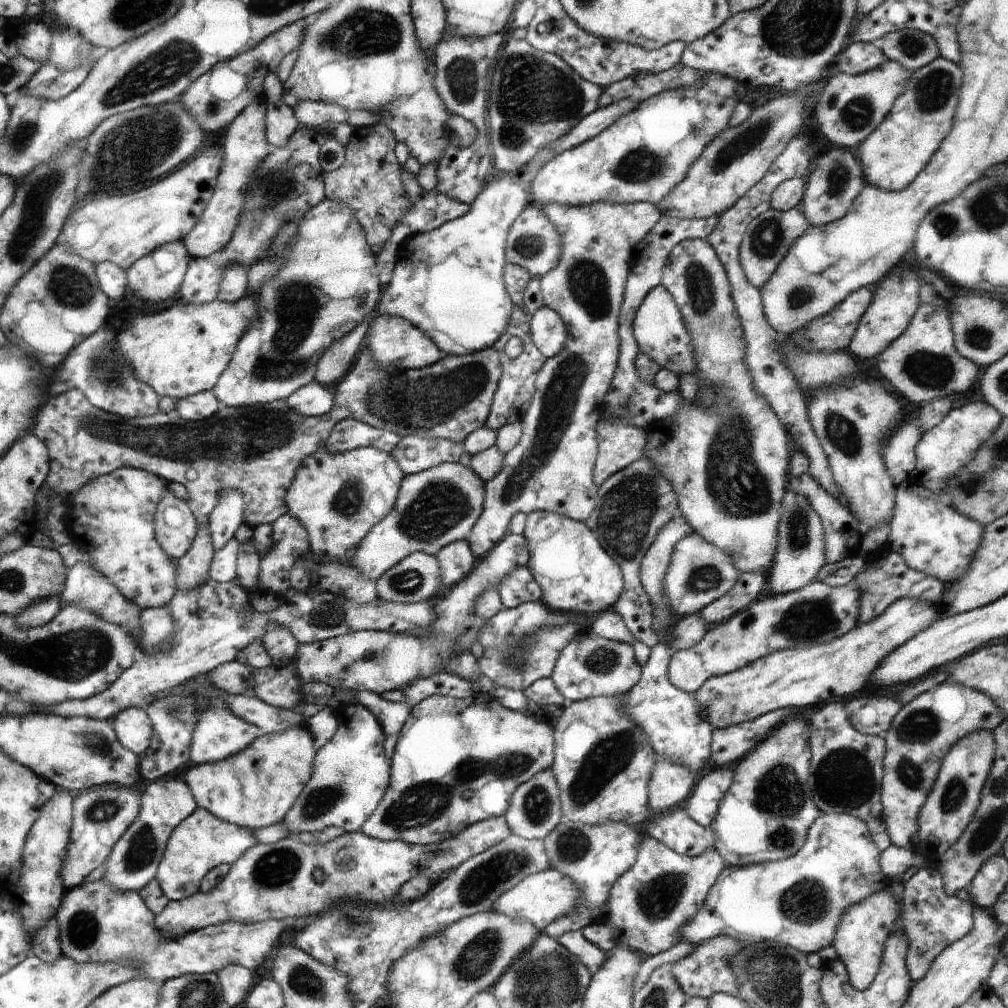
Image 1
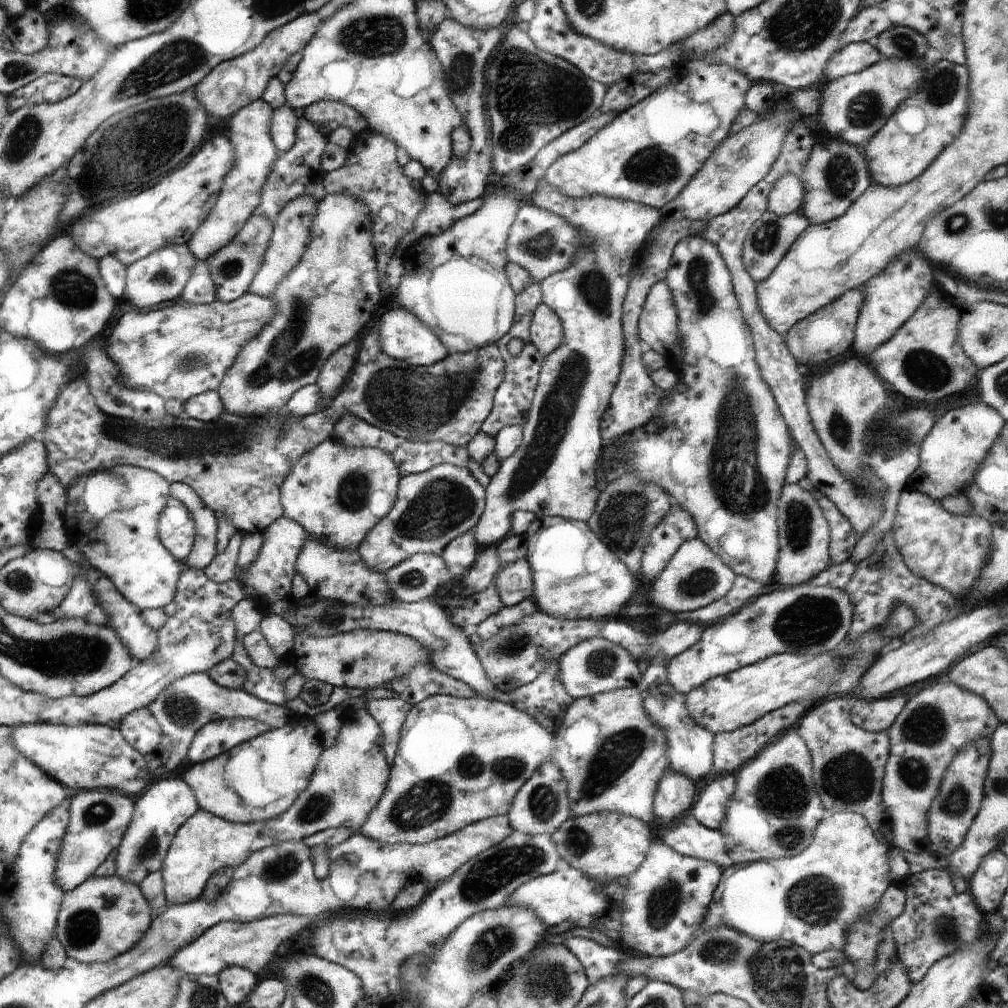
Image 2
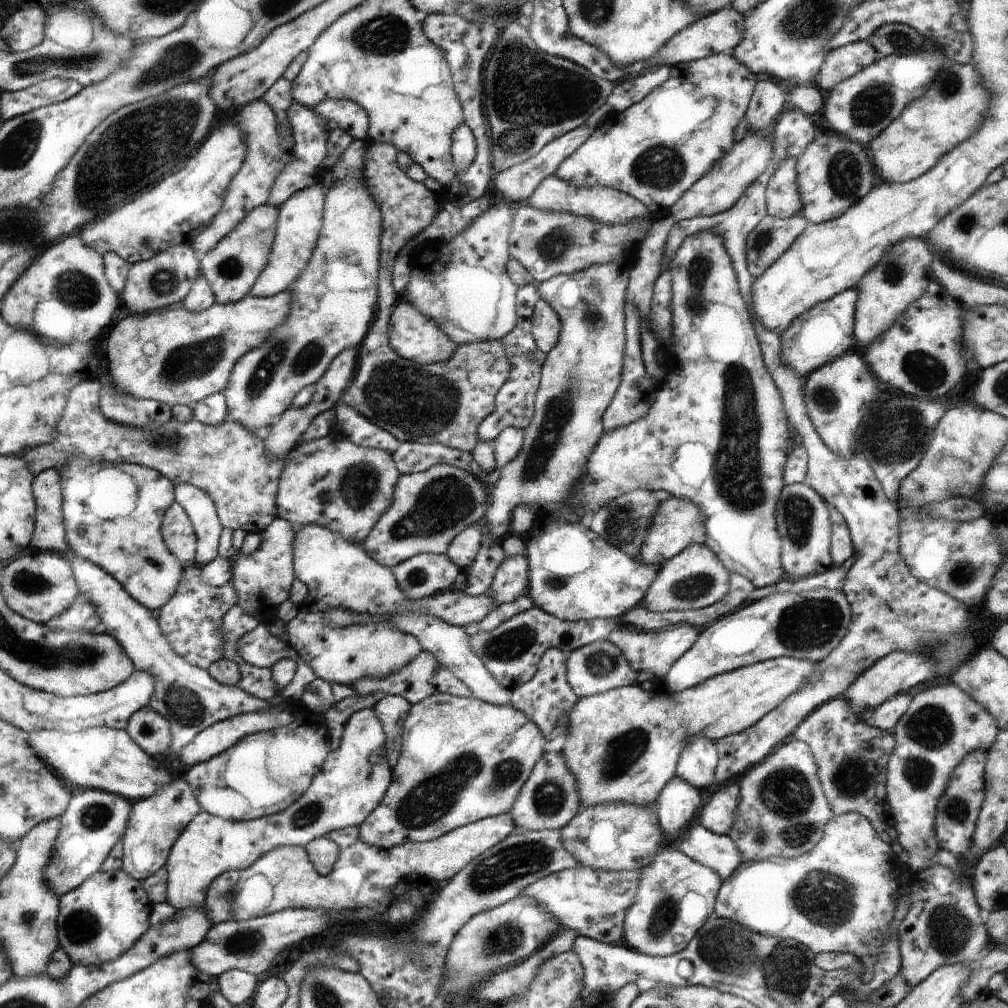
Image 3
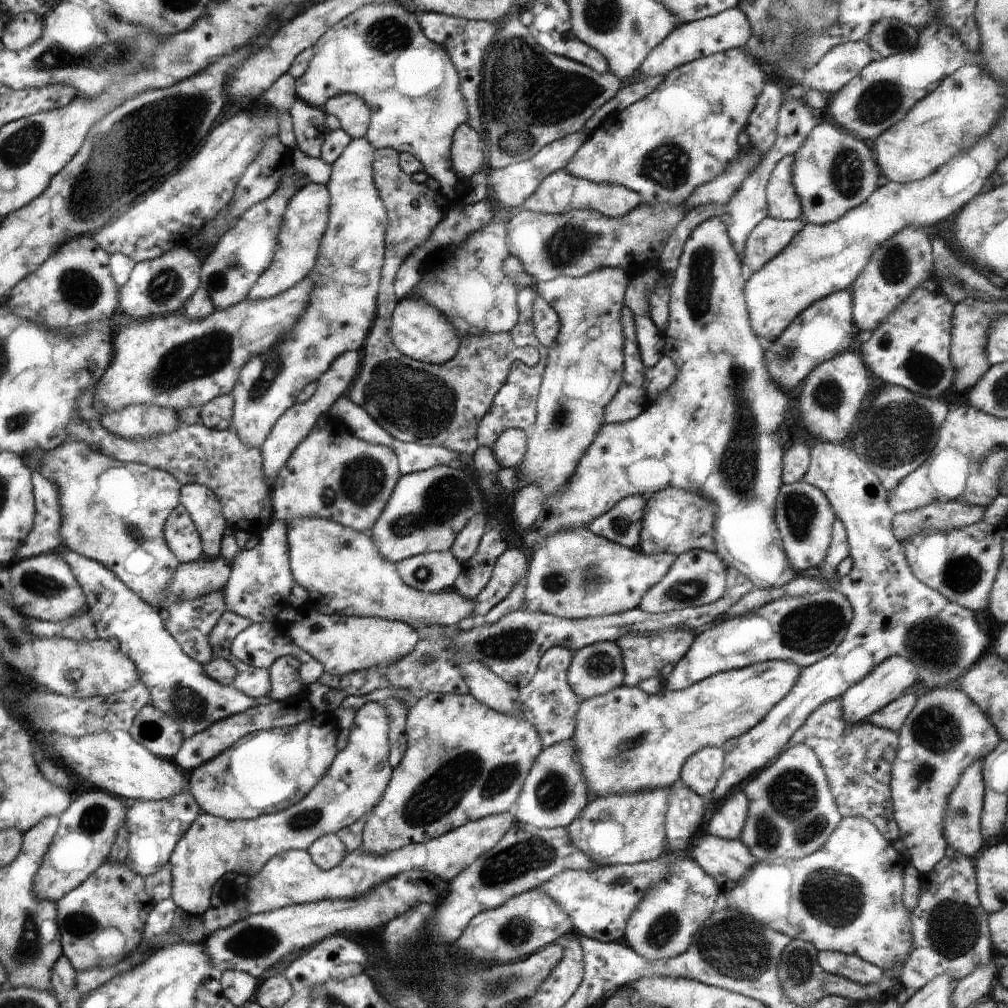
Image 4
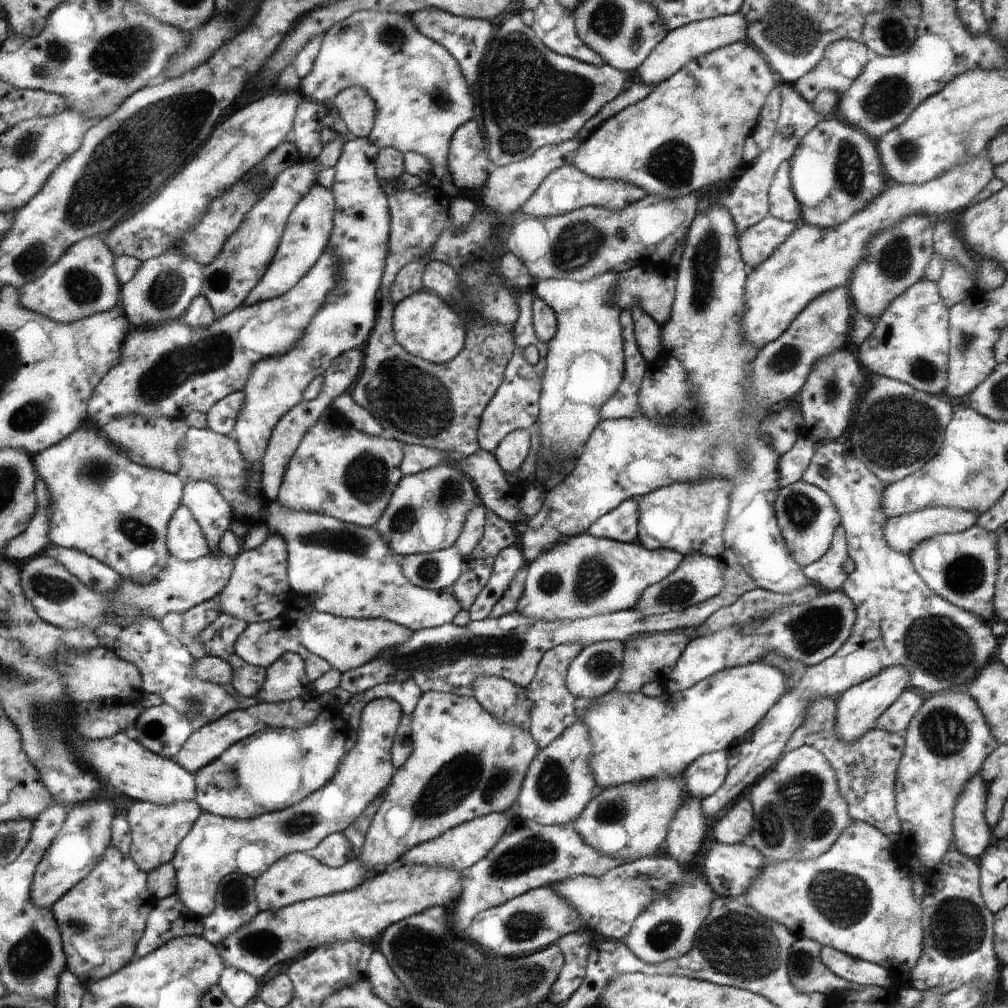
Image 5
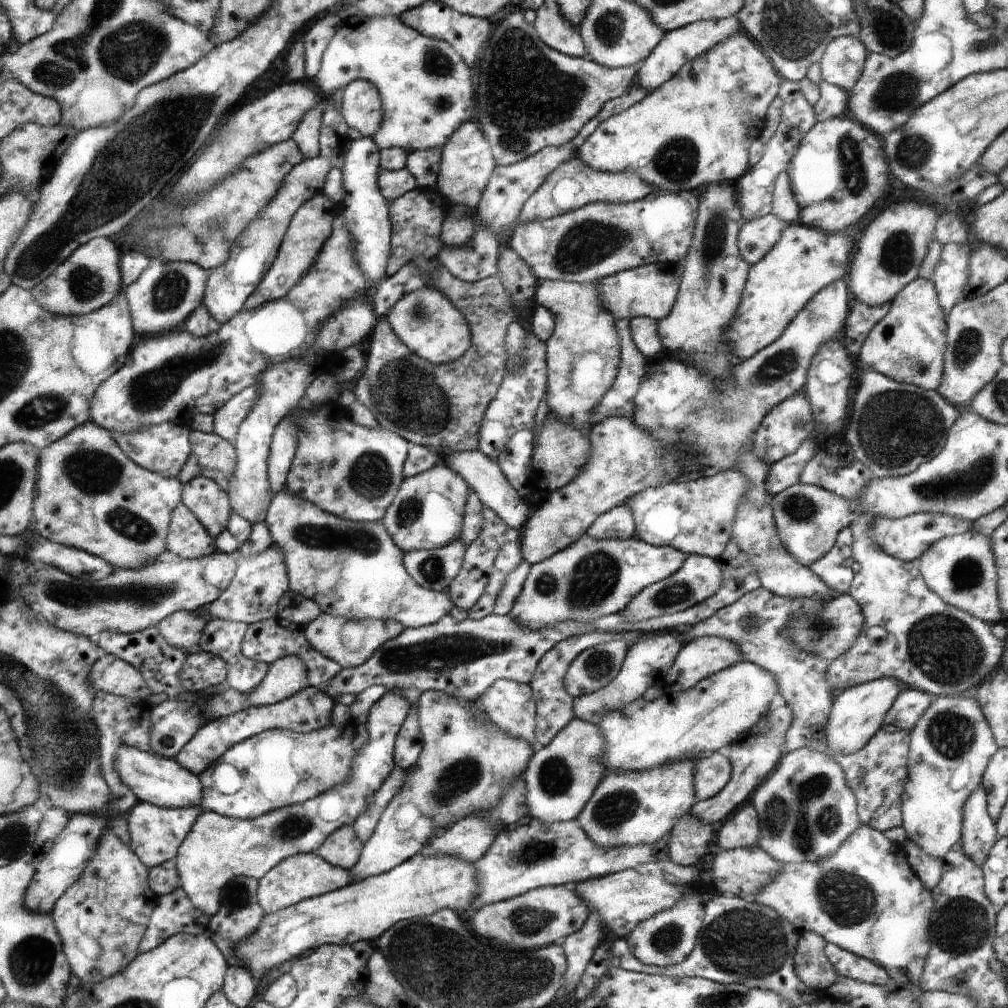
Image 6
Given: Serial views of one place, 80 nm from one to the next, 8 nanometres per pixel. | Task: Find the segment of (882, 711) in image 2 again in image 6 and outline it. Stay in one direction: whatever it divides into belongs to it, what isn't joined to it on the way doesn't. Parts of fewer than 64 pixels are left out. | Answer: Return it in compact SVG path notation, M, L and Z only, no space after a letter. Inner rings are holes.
M902 687L901 694L893 703L885 718L884 729L890 733L904 730L912 731L920 721L922 714L929 709L937 698L920 689Z

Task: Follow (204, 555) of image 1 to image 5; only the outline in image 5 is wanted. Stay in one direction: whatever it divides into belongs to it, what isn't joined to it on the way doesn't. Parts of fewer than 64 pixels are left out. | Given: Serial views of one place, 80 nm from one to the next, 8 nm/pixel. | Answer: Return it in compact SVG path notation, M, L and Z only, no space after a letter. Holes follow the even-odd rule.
M198 479L185 484L184 504L192 511L193 517L197 519L203 533L206 534L207 541L210 542L211 552L218 552L221 538L229 531L229 526L234 521L230 502L226 500L218 487L214 486L214 483Z

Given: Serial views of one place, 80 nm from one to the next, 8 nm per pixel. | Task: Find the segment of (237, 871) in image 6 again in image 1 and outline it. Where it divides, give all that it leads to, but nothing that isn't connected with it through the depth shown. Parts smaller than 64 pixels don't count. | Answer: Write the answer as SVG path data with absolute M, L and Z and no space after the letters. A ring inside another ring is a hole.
M360 702L340 708L339 711L336 711L336 717L336 732L323 747L318 749L317 762L314 763L309 784L305 786L304 792L297 798L293 808L281 821L290 832L288 835L297 836L298 833L315 833L328 827L341 828L346 833L360 831L368 818L376 812L380 802L384 800L392 776L392 764L384 749L384 728ZM198 807L198 814L191 814L185 819L186 822L178 826L178 834L174 834L174 838L169 838L170 846L165 848L166 862L162 862L162 870L157 870L155 877L169 901L181 901L192 897L200 890L206 873L218 865L231 865L260 843L255 837L254 830L224 822L202 807Z

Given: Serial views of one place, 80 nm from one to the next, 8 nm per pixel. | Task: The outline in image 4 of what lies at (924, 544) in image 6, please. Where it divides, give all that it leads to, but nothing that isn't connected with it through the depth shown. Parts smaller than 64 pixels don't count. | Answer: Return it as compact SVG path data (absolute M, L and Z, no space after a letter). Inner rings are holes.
M948 501L930 503L909 513L898 513L893 518L893 530L901 544L915 534L927 531L962 529L984 518L985 508Z

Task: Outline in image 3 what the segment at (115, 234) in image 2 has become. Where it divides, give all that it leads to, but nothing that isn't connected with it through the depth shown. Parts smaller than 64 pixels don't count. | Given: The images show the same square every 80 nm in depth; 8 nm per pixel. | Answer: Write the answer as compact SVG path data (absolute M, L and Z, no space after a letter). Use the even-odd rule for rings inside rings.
M238 122L224 124L222 128L216 129L214 134L210 134L205 144L198 150L198 154L194 158L190 158L190 166L184 166L182 170L178 170L178 174L172 174L172 176L162 179L158 186L144 192L142 198L136 198L134 202L124 204L120 210L110 210L110 214L103 215L98 222L82 229L82 236L79 237L86 238L83 241L90 242L90 246L103 256L113 252L126 259L131 265L151 259L174 245L190 245L199 236L201 230L205 229L205 226L214 222L214 218L222 210L229 186L235 175L241 170L243 163L246 162L246 158L247 136L245 132Z

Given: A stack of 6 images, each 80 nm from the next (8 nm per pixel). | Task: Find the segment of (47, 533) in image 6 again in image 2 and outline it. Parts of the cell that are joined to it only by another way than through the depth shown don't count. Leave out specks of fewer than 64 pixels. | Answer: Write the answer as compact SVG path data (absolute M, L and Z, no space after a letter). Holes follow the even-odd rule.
M120 465L113 469L97 470L97 472L88 473L86 476L80 478L80 480L74 482L72 486L67 486L65 488L65 495L67 498L65 519L72 533L71 544L78 548L77 554L80 560L88 562L88 564L98 569L103 575L106 575L114 583L118 592L140 611L144 609L163 609L166 605L172 604L177 592L177 582L182 577L182 574L184 574L185 567L181 560L175 559L173 554L170 554L170 551L166 550L164 543L161 541L160 531L157 529L157 526L160 524L161 514L164 512L170 496L172 496L172 484L153 470L130 465Z

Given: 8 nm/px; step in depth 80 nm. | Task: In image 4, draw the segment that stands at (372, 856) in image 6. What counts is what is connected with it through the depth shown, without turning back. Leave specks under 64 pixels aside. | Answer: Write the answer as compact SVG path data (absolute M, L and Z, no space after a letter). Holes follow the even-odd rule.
M428 693L426 696L419 698L416 704L409 708L408 719L406 721L406 734L407 749L403 759L393 769L392 780L389 782L385 794L370 815L370 818L367 818L362 830L361 848L371 855L385 855L386 853L401 849L406 845L425 843L449 833L452 829L465 825L470 820L478 820L490 815L500 814L500 812L508 812L508 808L512 808L514 802L517 802L517 798L521 794L520 790L524 788L525 778L529 776L529 770L533 768L543 749L540 743L540 736L532 724L524 720L524 718L519 719L514 715L507 715L500 711L495 711L489 706L486 706L485 703L478 702L478 699L470 694Z

